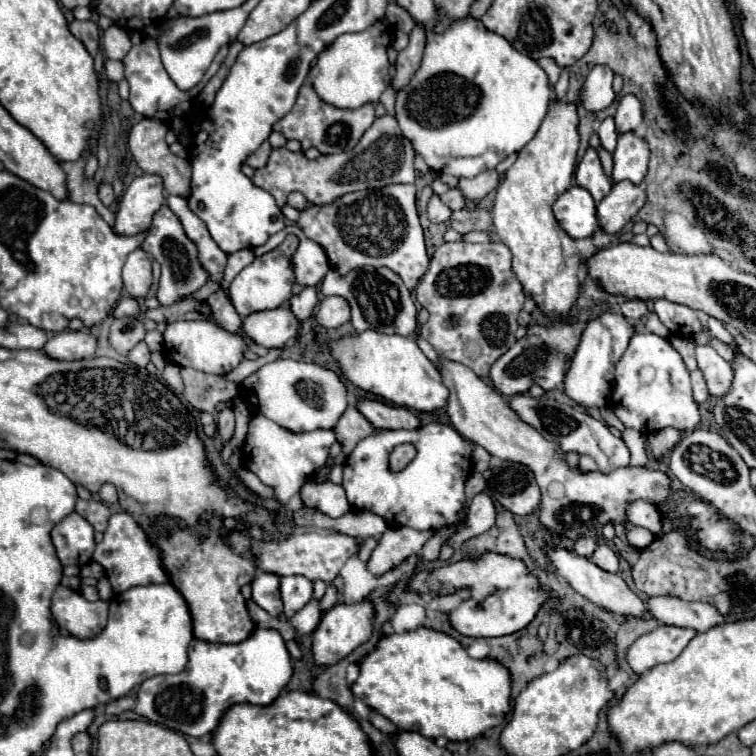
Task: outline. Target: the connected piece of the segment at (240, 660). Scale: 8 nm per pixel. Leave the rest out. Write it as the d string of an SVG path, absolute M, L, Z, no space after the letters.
M255 627L253 633L235 645L207 643L193 639L189 645L189 663L177 675L157 675L141 683L135 711L159 725L191 737L213 733L225 711L239 703L269 705L289 683L293 665L285 641L273 629Z

